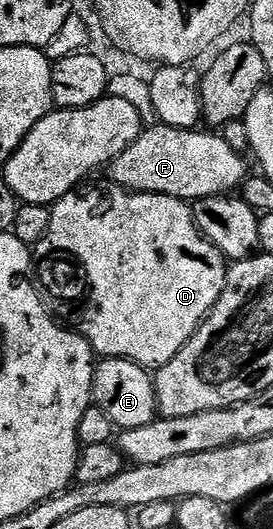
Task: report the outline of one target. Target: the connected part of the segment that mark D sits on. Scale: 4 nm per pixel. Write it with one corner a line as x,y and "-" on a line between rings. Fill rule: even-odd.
110,181
104,183
104,187
80,186
55,202
51,207
49,233
45,233
43,240
33,248
33,271
51,314
66,321
87,339
96,356
104,359
128,359
142,367
158,369
173,361
173,357
177,357
180,349
191,340
193,333
202,325
213,305
217,305
227,284
229,261
199,232
192,208
184,200
174,199
168,195
140,195
126,191
124,187
116,187

